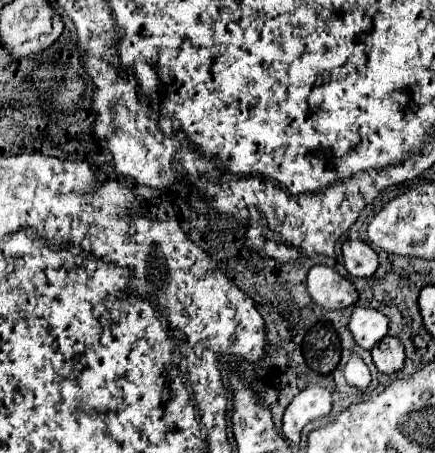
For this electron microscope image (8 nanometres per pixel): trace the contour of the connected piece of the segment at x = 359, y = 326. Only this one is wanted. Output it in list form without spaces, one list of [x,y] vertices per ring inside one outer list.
[[[356,307],[350,317],[348,329],[360,347],[372,351],[376,343],[380,343],[388,333],[388,317],[372,307]]]

